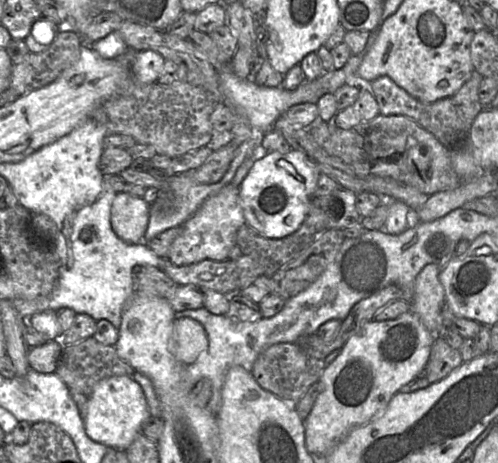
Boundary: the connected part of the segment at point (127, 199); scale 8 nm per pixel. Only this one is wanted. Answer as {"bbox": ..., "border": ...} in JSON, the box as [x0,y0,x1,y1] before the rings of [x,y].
{"bbox":[111,193,150,244],"border":[[[130,193],[116,194],[111,207],[111,224],[122,240],[139,244],[145,242],[149,223],[150,204]]]}

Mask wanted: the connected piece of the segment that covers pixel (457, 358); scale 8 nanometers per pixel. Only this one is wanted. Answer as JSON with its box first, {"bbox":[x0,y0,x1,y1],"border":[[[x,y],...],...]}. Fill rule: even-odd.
{"bbox":[424,336,463,384],"border":[[[436,336],[424,376],[433,384],[444,379],[461,364],[463,358],[460,351],[450,347],[442,336]]]}

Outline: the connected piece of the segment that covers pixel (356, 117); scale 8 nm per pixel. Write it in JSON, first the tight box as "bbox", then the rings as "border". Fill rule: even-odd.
{"bbox":[333,88,380,129],"border":[[[361,88],[357,100],[345,109],[337,112],[333,124],[336,127],[350,129],[380,114],[375,96],[369,88]]]}

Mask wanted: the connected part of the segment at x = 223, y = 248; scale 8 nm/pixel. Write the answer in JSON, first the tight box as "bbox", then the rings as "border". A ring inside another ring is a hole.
{"bbox":[168,184,245,266],"border":[[[229,184],[207,198],[193,216],[181,226],[181,233],[172,243],[168,259],[177,266],[195,264],[203,260],[227,260],[236,245],[237,231],[245,223],[239,189]]]}

